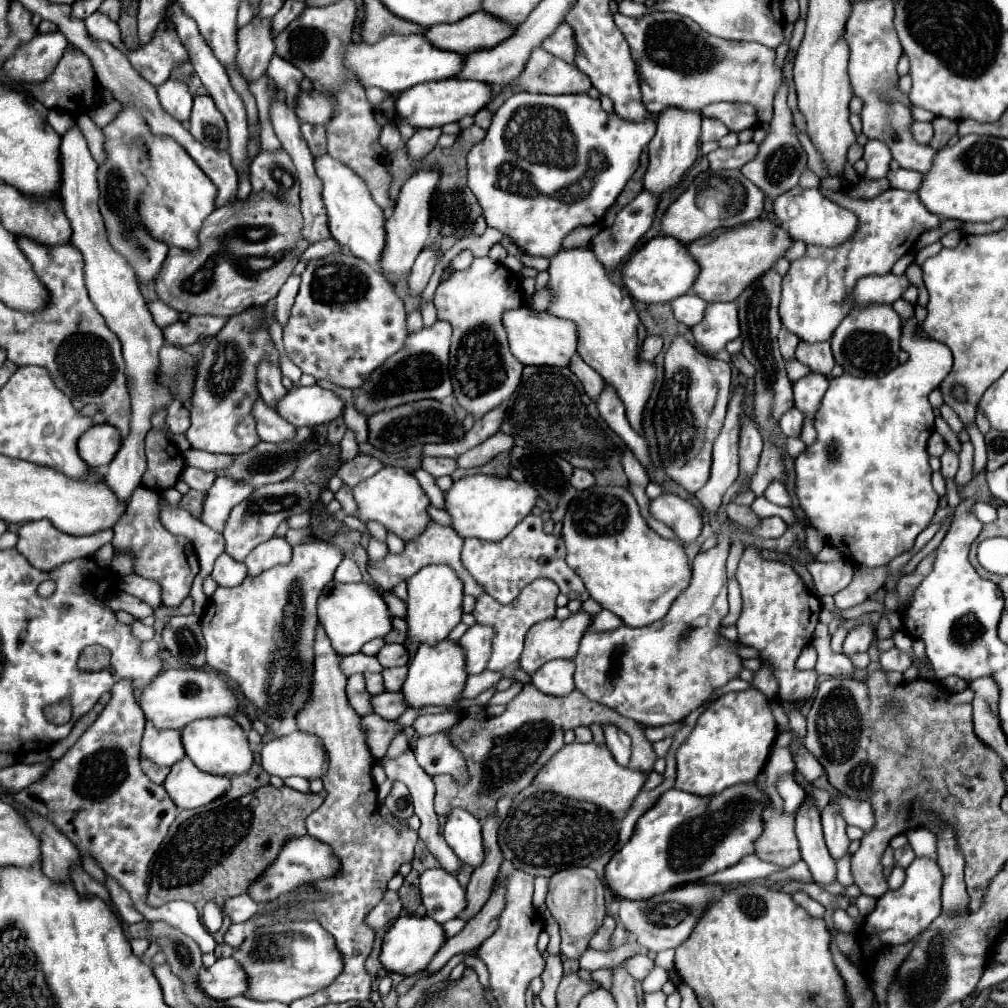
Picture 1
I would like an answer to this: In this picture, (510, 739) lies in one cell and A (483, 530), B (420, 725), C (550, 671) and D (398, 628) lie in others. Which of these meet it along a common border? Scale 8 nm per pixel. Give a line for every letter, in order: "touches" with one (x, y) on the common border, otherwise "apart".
A: apart
B: touches (455, 724)
C: touches (548, 693)
D: apart

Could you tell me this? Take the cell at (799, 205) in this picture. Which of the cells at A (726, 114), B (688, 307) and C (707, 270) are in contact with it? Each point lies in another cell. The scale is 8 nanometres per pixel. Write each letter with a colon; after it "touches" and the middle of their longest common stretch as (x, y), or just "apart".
A: apart
B: apart
C: touches (784, 228)

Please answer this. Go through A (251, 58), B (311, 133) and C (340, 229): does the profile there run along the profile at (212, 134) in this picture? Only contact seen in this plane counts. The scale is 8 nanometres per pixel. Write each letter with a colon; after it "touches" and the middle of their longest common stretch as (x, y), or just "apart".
A: apart
B: apart
C: apart

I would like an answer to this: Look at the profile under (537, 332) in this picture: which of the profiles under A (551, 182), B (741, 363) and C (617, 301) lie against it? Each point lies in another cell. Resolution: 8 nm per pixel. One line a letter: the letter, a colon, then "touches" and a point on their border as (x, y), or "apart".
A: apart
B: apart
C: touches (569, 321)

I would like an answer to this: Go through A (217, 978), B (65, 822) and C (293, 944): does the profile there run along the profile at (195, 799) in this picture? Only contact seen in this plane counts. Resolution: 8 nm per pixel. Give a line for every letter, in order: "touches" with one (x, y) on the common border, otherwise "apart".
A: apart
B: touches (171, 798)
C: apart

